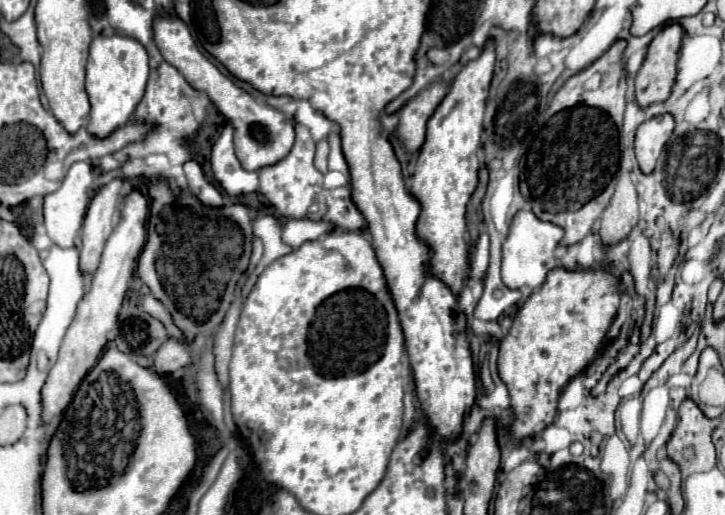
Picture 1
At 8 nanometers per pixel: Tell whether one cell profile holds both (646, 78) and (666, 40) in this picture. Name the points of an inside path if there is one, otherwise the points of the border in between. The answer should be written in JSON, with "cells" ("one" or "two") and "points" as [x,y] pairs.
{"cells":"one","points":[[661,61]]}

